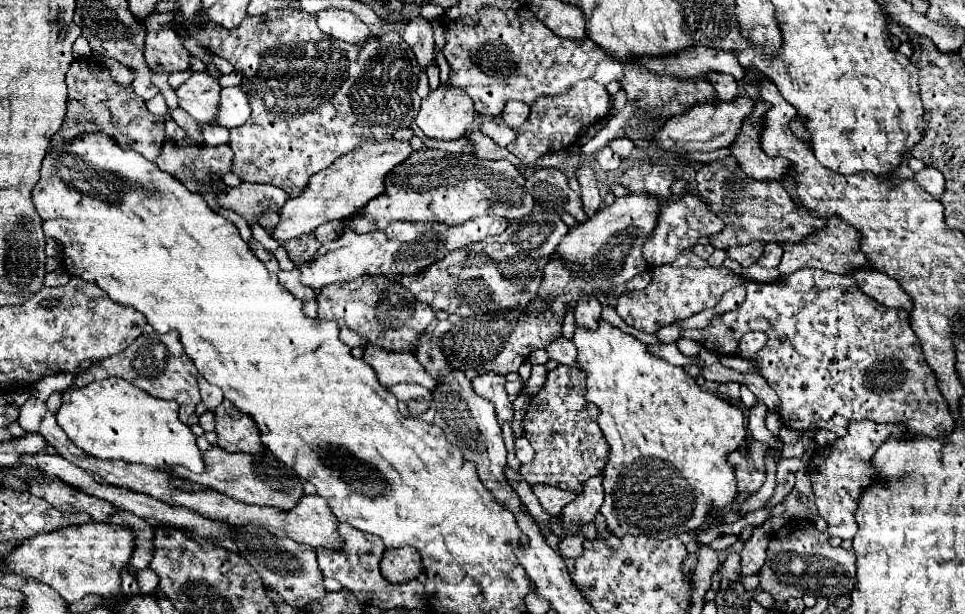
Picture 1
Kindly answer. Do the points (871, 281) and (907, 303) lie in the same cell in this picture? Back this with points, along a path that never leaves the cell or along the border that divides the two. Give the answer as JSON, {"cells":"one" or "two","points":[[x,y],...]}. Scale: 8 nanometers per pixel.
{"cells":"one","points":[[882,284]]}

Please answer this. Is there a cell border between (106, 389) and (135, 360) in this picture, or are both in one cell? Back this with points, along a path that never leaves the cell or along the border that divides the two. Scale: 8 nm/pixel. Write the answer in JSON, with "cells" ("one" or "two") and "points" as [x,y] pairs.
{"cells":"two","points":[[74,386],[84,388],[93,382],[117,377],[144,390],[148,395],[172,401]]}

